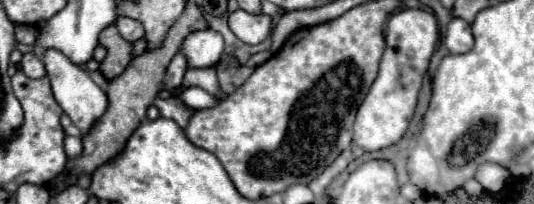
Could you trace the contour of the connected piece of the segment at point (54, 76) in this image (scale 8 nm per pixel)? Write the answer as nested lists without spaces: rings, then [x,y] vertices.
[[[46,49],[42,61],[44,61],[46,75],[52,83],[52,91],[54,91],[54,97],[56,97],[58,105],[72,119],[72,123],[80,129],[80,133],[84,133],[84,129],[92,127],[92,121],[96,121],[96,117],[104,115],[104,109],[108,107],[106,93],[90,79],[90,75],[80,65],[72,63],[62,51]]]

